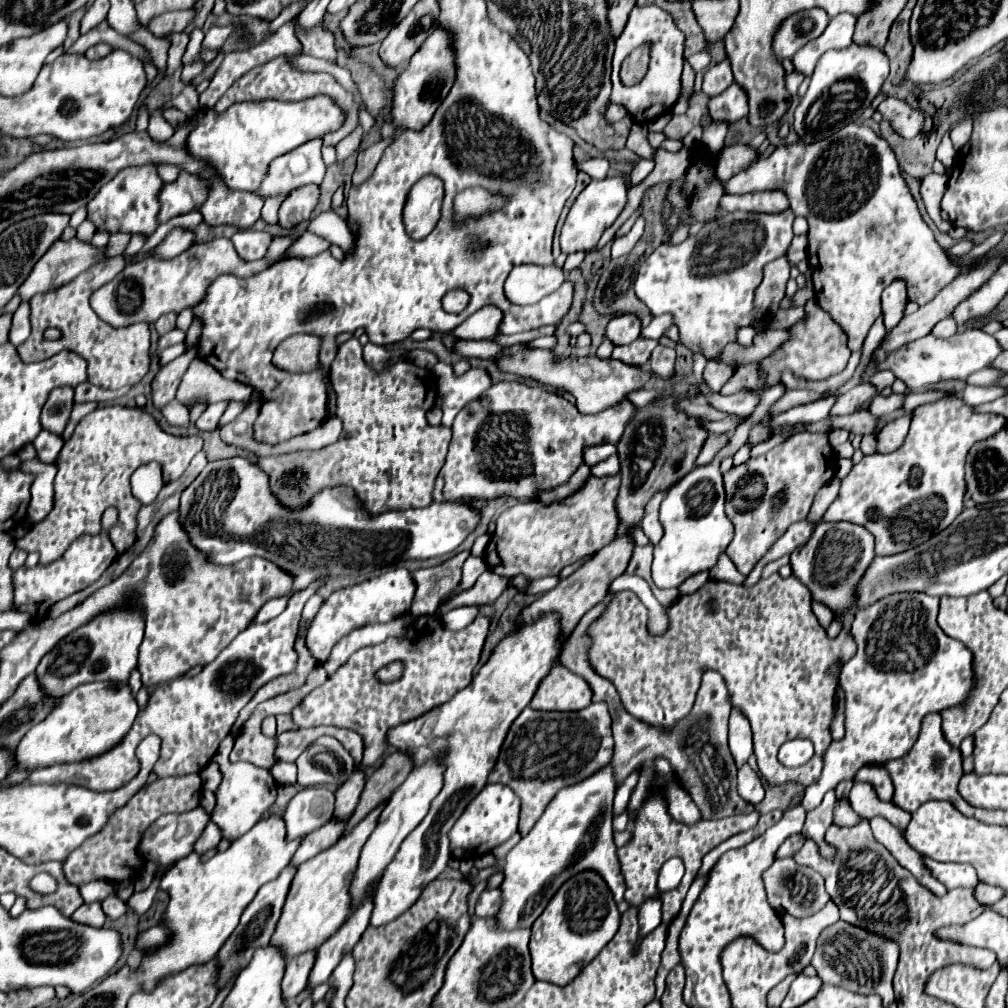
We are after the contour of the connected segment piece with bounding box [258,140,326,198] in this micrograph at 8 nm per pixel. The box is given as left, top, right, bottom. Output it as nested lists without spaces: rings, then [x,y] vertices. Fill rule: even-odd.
[[[310,140],[300,148],[278,156],[258,190],[260,196],[276,196],[276,194],[290,194],[294,188],[304,184],[322,184],[324,178],[324,162],[320,156],[322,140]]]

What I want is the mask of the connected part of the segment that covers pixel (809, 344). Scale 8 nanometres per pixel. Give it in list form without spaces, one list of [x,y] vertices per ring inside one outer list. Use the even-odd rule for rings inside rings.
[[[810,300],[806,306],[806,320],[802,320],[800,324],[792,326],[792,340],[786,342],[782,348],[778,348],[772,356],[764,358],[762,370],[768,374],[768,388],[780,382],[780,370],[782,368],[790,368],[796,376],[804,376],[808,380],[824,380],[828,376],[840,374],[850,358],[850,348],[846,344],[846,336],[842,332],[842,328],[838,328],[838,324],[834,324],[834,320],[828,316],[828,312],[824,312],[816,300]]]

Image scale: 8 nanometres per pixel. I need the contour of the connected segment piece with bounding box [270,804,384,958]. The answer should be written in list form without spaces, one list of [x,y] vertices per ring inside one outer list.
[[[384,804],[374,808],[352,830],[344,832],[336,844],[332,844],[318,856],[314,856],[298,866],[298,872],[292,880],[282,916],[278,920],[276,932],[270,942],[274,946],[282,948],[286,958],[294,958],[310,948],[320,948],[320,944],[324,944],[324,940],[328,940],[328,936],[332,936],[340,928],[340,924],[344,924],[344,920],[348,918],[350,902],[352,902],[350,884],[352,884],[352,878],[356,872],[360,850],[362,850],[364,842],[368,840],[368,836],[372,834],[372,830],[376,828],[382,808],[384,808]]]

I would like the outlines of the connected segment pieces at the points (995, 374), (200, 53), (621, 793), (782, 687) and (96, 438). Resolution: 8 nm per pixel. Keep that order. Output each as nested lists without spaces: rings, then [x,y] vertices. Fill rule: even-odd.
[[[984,368],[980,372],[974,372],[972,376],[966,378],[966,384],[972,384],[972,386],[992,386],[992,382],[996,382],[1004,372],[1000,370],[994,370],[994,368]]]
[[[192,30],[186,54],[182,58],[182,66],[192,64],[192,60],[204,60],[204,64],[210,64],[216,58],[216,52],[208,52],[206,48],[202,48],[202,38],[204,38],[202,30]]]
[[[636,768],[636,772],[632,772],[632,776],[628,776],[628,780],[624,780],[624,784],[618,786],[616,798],[614,798],[614,814],[622,814],[628,806],[628,800],[632,796],[632,788],[636,788],[636,776],[640,776],[640,768]]]
[[[772,574],[770,578],[762,578],[754,588],[708,580],[698,592],[680,596],[678,602],[668,608],[672,628],[664,636],[654,638],[646,632],[648,610],[634,592],[624,590],[614,596],[606,612],[590,626],[594,642],[590,648],[590,662],[600,676],[610,678],[620,692],[624,708],[632,716],[664,730],[669,730],[680,721],[680,717],[690,713],[702,674],[706,670],[720,672],[726,678],[732,704],[738,706],[752,724],[754,756],[763,779],[772,786],[796,780],[807,787],[820,778],[822,754],[832,742],[828,728],[834,716],[834,692],[838,680],[828,674],[828,668],[836,662],[846,664],[856,654],[856,644],[849,630],[843,628],[834,640],[826,638],[826,630],[812,614],[810,602],[812,598],[808,588],[796,576],[780,578],[780,574]],[[792,738],[808,738],[814,746],[814,758],[796,768],[782,766],[776,758],[778,748]]]
[[[104,406],[88,416],[84,416],[70,440],[64,442],[64,448],[58,456],[58,474],[54,482],[54,508],[52,512],[32,530],[16,542],[18,548],[26,552],[40,554],[40,564],[50,564],[58,560],[70,542],[84,534],[100,534],[102,524],[100,518],[106,508],[114,506],[118,510],[118,522],[108,530],[114,548],[122,554],[136,540],[136,514],[140,510],[140,502],[130,492],[130,474],[148,462],[162,464],[162,472],[166,482],[172,482],[184,474],[190,464],[192,452],[202,450],[200,436],[172,436],[166,434],[156,418],[140,408],[126,406]]]

